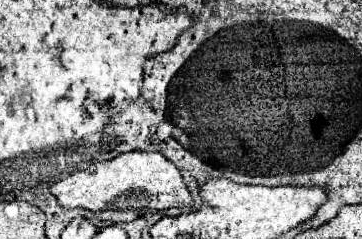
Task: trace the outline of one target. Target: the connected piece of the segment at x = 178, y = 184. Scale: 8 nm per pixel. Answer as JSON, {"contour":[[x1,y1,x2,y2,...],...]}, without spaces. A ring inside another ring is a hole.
{"contour":[[159,151,121,153,115,159,93,163,89,169,77,171,51,185,51,193,63,207,85,207,97,213,101,221,111,223,129,223,147,211,193,207,193,197,181,171]]}

